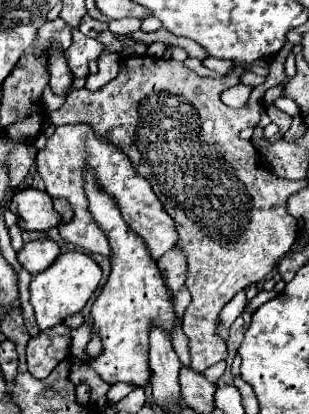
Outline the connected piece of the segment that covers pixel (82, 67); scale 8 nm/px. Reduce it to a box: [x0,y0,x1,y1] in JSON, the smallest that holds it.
[65,28,103,78]

